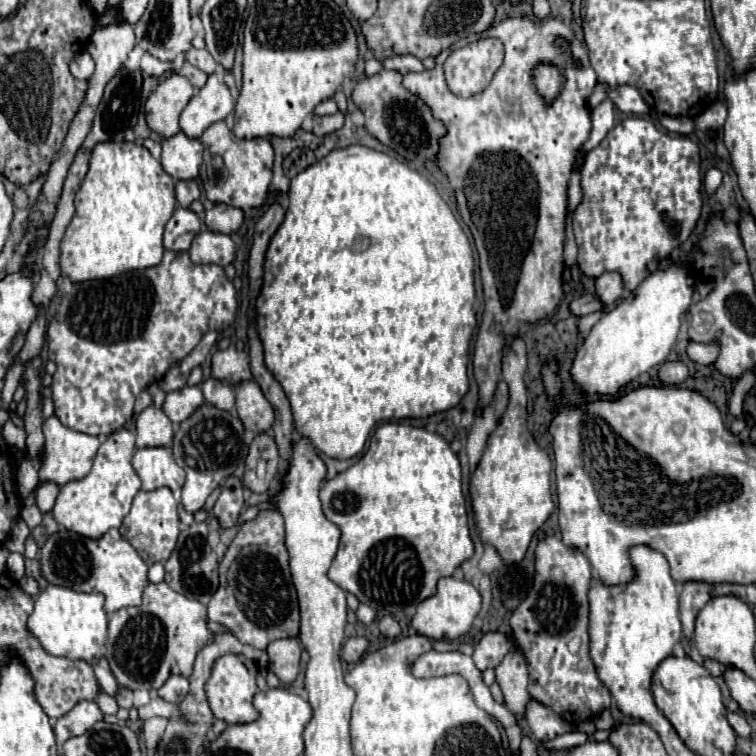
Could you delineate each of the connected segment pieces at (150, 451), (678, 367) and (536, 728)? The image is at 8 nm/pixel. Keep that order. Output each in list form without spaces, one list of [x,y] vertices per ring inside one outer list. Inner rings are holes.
[[[144,447],[136,449],[132,465],[142,479],[144,491],[168,487],[178,491],[184,485],[184,469],[180,469],[172,457],[170,447]]]
[[[672,361],[672,363],[664,363],[660,369],[660,379],[666,385],[678,385],[688,377],[688,365],[682,361]]]
[[[530,699],[526,705],[526,719],[538,742],[551,740],[552,737],[566,733],[566,721],[534,699]]]

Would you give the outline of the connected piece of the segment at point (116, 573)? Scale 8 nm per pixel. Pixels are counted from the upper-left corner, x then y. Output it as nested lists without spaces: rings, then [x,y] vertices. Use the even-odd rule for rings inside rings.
[[[60,529],[46,539],[40,553],[42,573],[48,583],[84,593],[102,593],[106,597],[106,613],[114,613],[130,605],[140,605],[142,593],[150,583],[148,565],[142,561],[136,549],[132,549],[132,545],[118,533],[118,529],[110,529],[100,539],[86,539],[78,533]]]

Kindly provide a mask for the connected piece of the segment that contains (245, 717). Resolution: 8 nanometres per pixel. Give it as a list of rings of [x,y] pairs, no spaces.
[[[224,655],[214,663],[212,677],[206,683],[206,697],[216,719],[226,721],[228,725],[256,721],[258,711],[252,705],[252,697],[258,691],[256,675],[258,675],[256,663],[248,661],[244,655]]]

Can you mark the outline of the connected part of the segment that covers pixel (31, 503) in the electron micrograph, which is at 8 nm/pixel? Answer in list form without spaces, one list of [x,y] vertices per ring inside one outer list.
[[[32,493],[28,498],[23,501],[21,509],[21,517],[27,524],[30,530],[40,525],[43,519],[43,514],[40,512],[36,505],[35,493]]]

